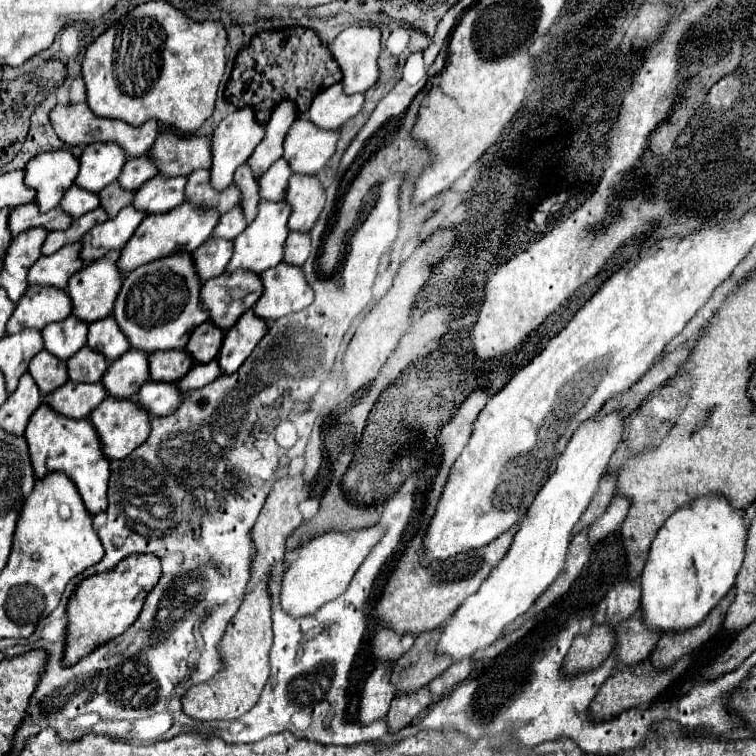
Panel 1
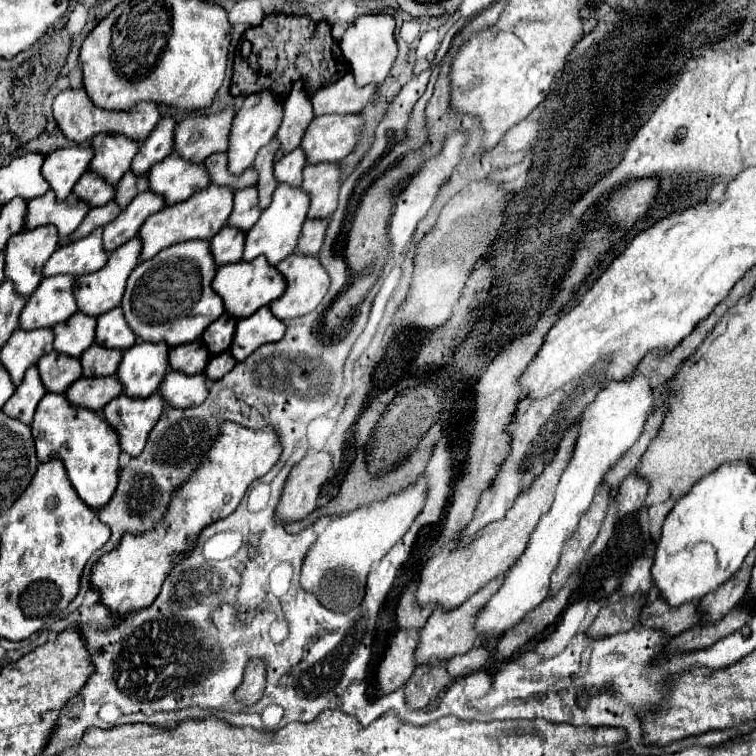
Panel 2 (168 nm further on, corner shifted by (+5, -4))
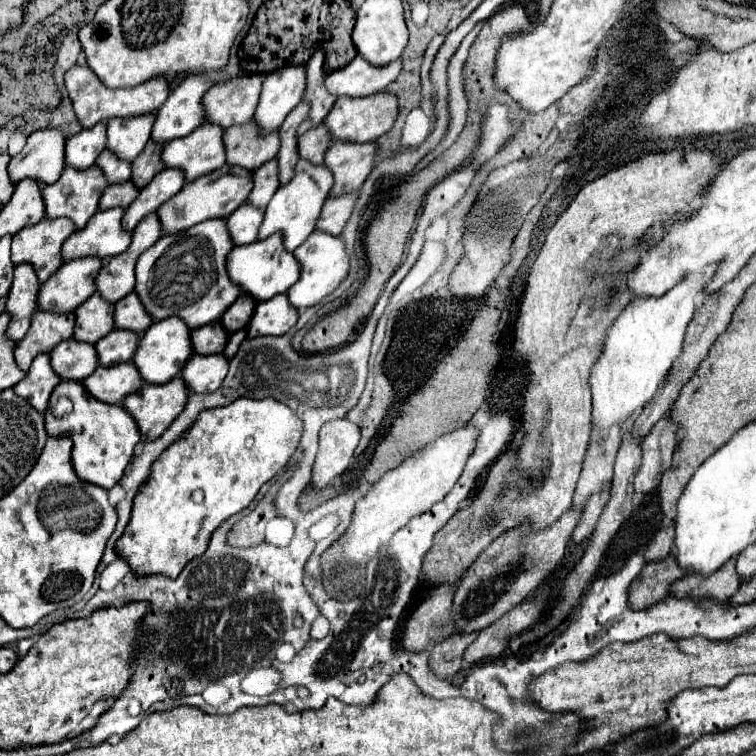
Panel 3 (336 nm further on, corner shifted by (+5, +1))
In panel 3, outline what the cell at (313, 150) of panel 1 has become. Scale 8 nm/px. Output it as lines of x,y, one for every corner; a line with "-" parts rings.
378,92
368,98
348,98
348,96
338,98
334,108
326,116
324,124
330,128
334,140
372,142
394,126
396,116
398,116
398,96
390,94
390,92

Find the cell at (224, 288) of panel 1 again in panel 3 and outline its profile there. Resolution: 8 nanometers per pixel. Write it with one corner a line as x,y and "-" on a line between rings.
282,232
272,234
270,238
264,238
264,240
256,240
246,246
234,246
232,252
228,254
230,280
236,282
246,294
254,296
258,302
268,300
276,294
288,292
288,288
294,286
296,280
300,278
300,270
302,268
300,268
296,256
290,250
286,250
286,246
284,246

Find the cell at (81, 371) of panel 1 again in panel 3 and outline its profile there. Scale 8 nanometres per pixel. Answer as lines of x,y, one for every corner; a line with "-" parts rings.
114,328
108,336
104,336
102,340
96,342
100,366
130,362
134,358
138,342
140,342
140,334
130,332
130,330

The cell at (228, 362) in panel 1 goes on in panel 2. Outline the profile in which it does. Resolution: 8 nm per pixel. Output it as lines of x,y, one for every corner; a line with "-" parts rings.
262,307
254,315
240,319
236,323
230,355
240,363
260,345
280,341
284,331
286,331
286,325
280,319
276,319
268,307

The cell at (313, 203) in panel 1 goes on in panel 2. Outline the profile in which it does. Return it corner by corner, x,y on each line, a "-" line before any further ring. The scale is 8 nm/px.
308,163
304,167
304,179
300,189
310,195
308,219
328,219
338,201
338,187
340,187
340,171
334,163
320,163
314,167

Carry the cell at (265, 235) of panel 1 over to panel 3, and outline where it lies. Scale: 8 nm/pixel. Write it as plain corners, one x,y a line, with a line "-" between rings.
300,160
296,166
296,176
286,186
280,186
272,196
270,204
266,206
266,218
258,234
260,240
272,236
274,232
284,232
286,250
296,250
316,230
316,220
320,216
326,198
330,196
332,184
334,184
334,176
326,166

